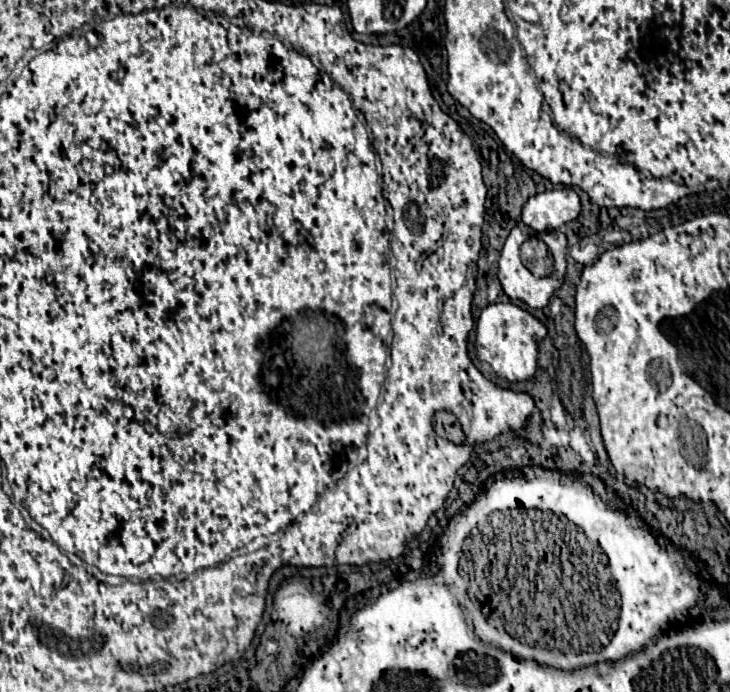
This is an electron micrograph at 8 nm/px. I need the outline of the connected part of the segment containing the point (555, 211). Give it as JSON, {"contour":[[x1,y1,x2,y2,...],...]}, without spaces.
{"contour":[[571,188,531,196,523,206,523,222,537,232,555,230,575,220,581,212,579,196]]}

